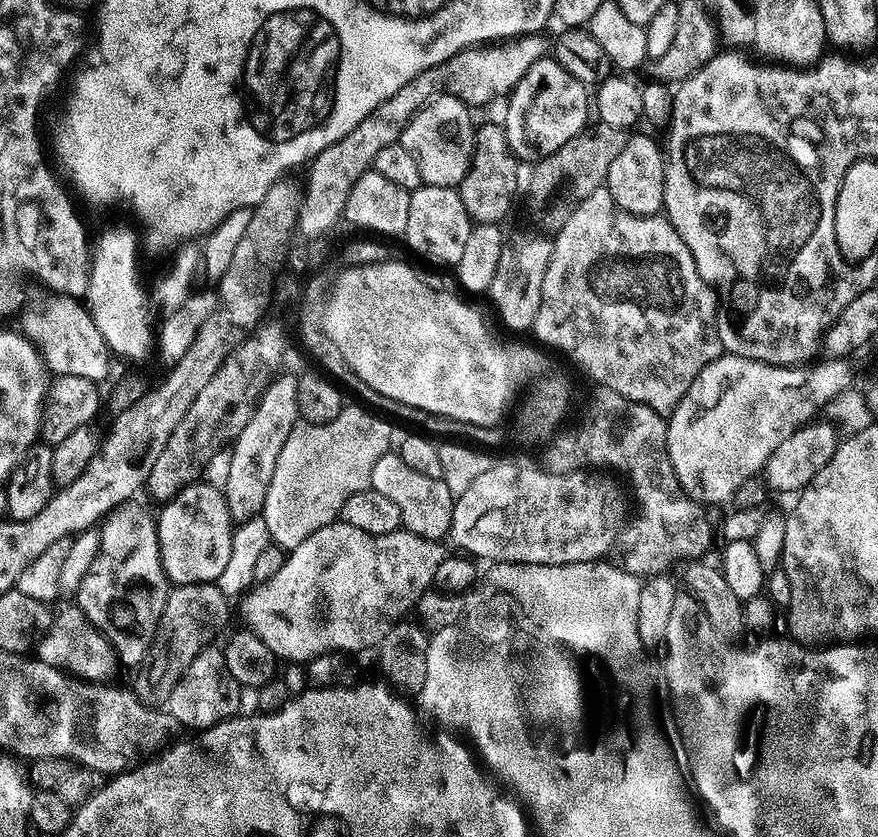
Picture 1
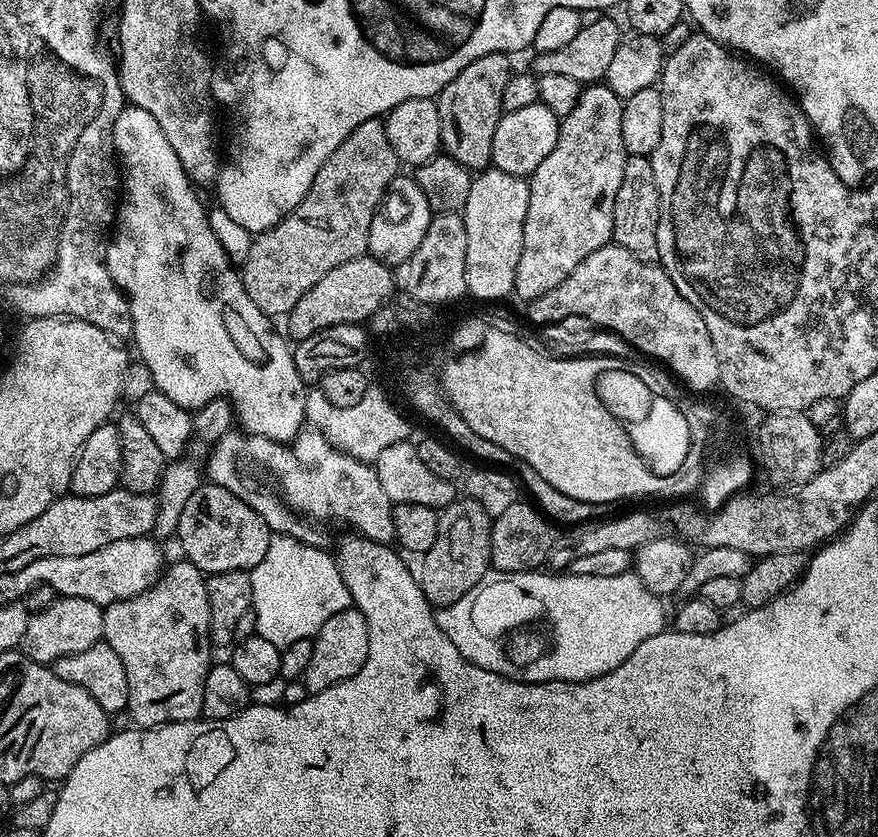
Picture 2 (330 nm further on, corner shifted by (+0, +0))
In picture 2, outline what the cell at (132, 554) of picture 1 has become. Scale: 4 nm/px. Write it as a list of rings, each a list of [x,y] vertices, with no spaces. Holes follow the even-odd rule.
[[[187,560],[169,563],[151,588],[129,600],[115,600],[104,608],[103,643],[118,654],[126,669],[128,687],[127,711],[132,712],[131,723],[138,728],[157,728],[163,724],[198,720],[202,716],[202,690],[206,674],[214,663],[212,635],[210,634],[210,602],[205,573]]]

